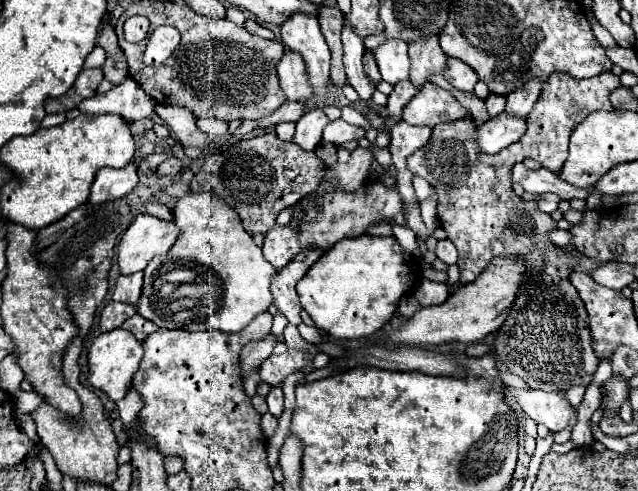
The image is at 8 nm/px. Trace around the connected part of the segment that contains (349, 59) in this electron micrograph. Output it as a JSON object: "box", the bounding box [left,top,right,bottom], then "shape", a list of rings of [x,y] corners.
{"box":[342,18,376,102],"shape":[[[344,18],[344,28],[342,28],[342,44],[344,44],[344,70],[348,76],[350,86],[358,92],[358,96],[366,102],[372,98],[376,84],[364,74],[364,38],[360,38],[352,28],[348,18]]]}

